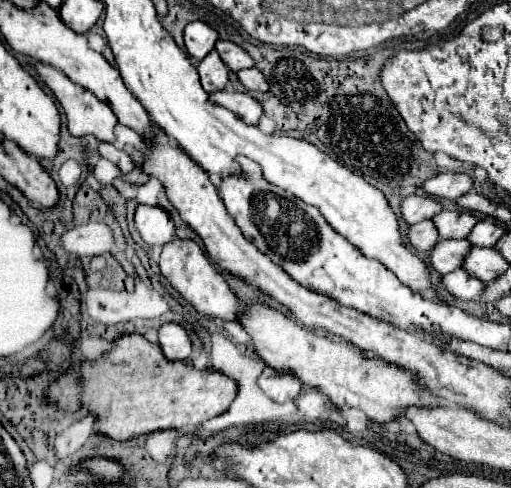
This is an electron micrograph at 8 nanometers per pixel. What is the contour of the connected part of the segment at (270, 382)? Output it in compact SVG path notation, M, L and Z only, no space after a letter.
M264 367L262 375L258 377L258 385L276 403L286 403L286 401L296 399L296 395L302 389L302 385L294 377L290 377L290 375L280 377L280 373L276 373L270 367Z

